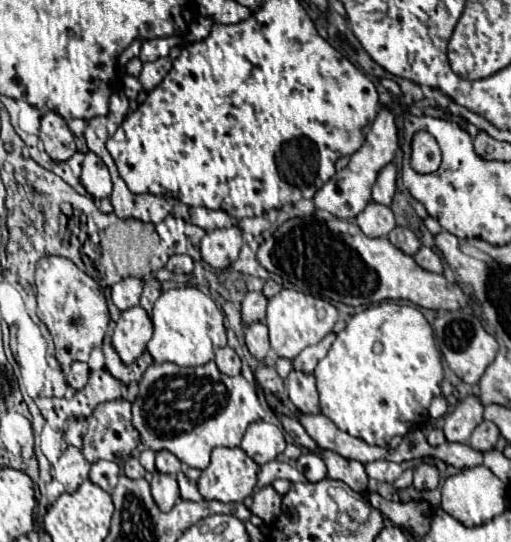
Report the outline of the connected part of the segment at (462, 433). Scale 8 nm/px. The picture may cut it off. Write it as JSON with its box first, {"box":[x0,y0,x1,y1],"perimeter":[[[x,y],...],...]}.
{"box":[444,397,482,443],"perimeter":[[[466,397],[464,401],[458,403],[458,407],[448,413],[444,419],[444,435],[450,443],[468,443],[472,431],[482,423],[482,403],[478,397]]]}

